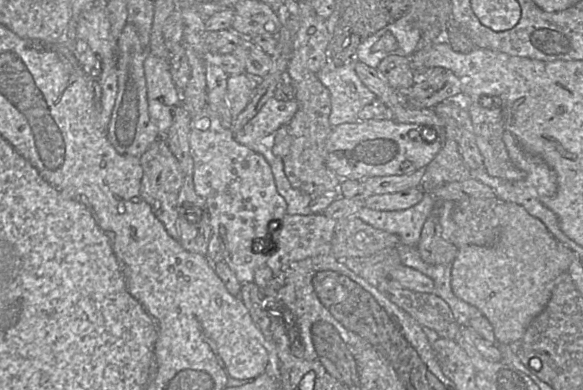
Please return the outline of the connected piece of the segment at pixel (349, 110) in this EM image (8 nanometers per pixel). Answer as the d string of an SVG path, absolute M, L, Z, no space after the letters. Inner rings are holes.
M355 62L345 64L339 69L330 63L326 64L317 76L330 92L329 122L332 127L358 122L359 112L377 99L376 94L357 75Z

